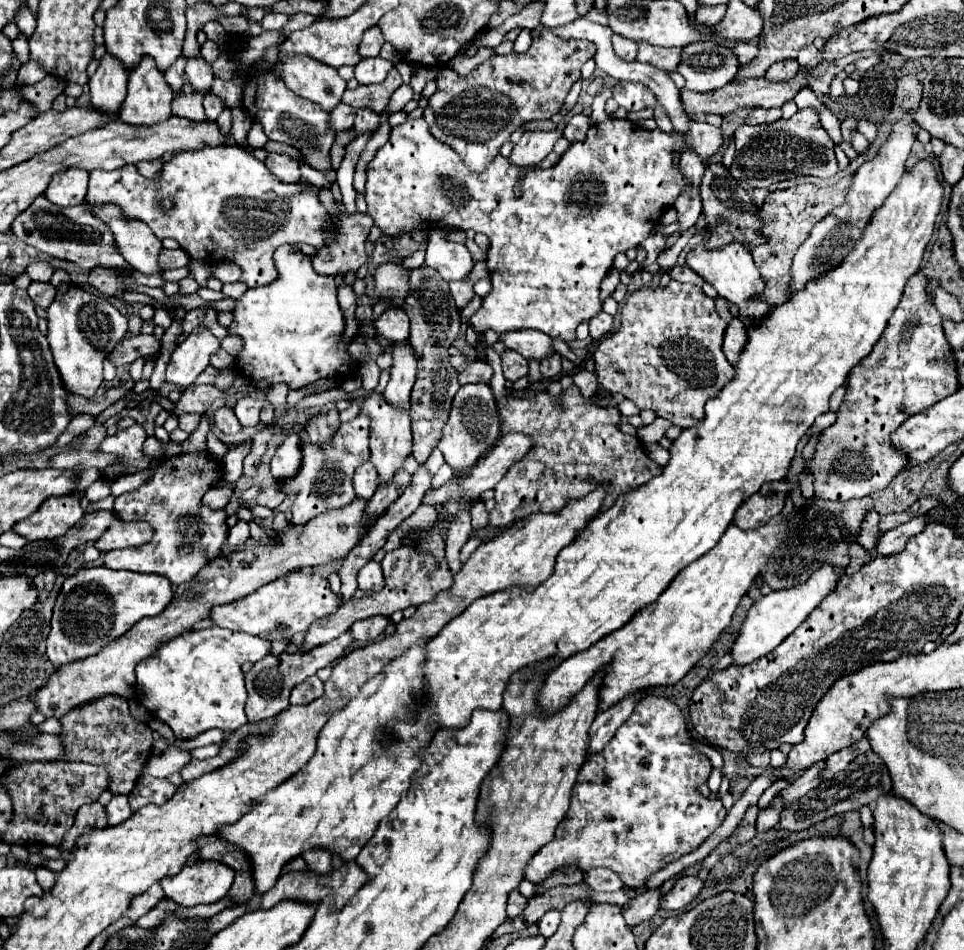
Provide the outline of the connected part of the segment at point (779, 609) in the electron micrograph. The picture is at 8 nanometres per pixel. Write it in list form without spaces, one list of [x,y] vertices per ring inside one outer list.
[[[822,565],[806,583],[790,589],[782,589],[782,591],[772,591],[768,595],[762,595],[758,601],[754,601],[732,645],[732,665],[736,667],[750,665],[756,659],[772,653],[790,633],[798,629],[802,621],[806,621],[806,617],[820,605],[820,601],[830,591],[834,591],[836,581],[838,581],[836,569],[832,565]]]

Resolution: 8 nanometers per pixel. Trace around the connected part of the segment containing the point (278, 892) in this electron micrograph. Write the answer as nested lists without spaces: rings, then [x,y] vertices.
[[[344,863],[338,871],[332,871],[330,875],[312,875],[310,871],[308,873],[286,873],[286,875],[280,875],[276,885],[266,891],[262,895],[262,901],[260,901],[260,909],[270,909],[274,907],[276,903],[280,901],[286,901],[286,899],[292,899],[292,901],[302,901],[302,903],[322,903],[328,895],[334,897],[334,909],[342,909],[350,897],[366,883],[366,873],[356,867],[356,863]]]

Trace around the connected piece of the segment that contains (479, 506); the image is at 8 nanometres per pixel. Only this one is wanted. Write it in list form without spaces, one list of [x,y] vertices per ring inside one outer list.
[[[478,501],[474,507],[472,507],[472,527],[474,529],[480,529],[480,527],[486,527],[488,525],[488,511],[484,507],[482,501]]]

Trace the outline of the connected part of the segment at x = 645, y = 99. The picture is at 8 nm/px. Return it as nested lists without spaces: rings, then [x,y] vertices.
[[[618,81],[616,83],[616,103],[626,111],[640,111],[654,107],[654,93],[636,81]]]

